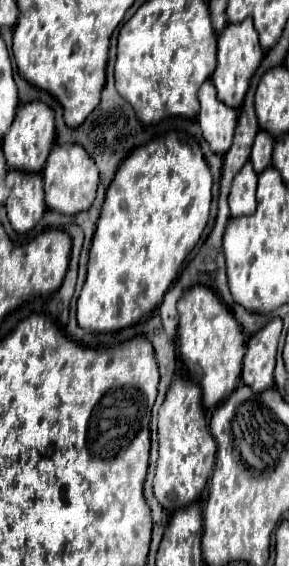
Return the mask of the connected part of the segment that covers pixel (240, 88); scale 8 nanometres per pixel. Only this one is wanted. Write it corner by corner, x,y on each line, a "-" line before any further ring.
247,17
241,23
229,23
217,37
217,69
211,77
213,85
217,87
217,97
221,97
221,101
225,105
231,105
233,109
239,109
243,103
243,97
247,93
249,81
253,77
253,73
257,71
261,59
263,59
263,49
259,45
257,33
253,29
253,19

